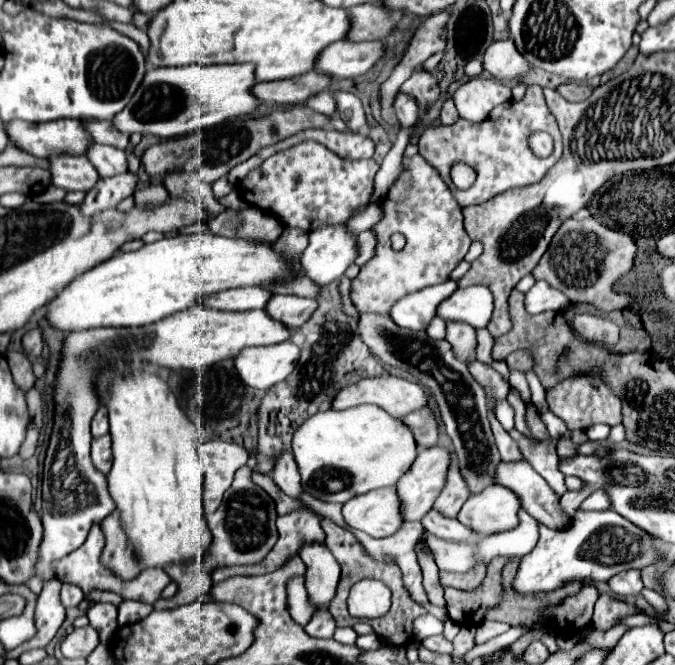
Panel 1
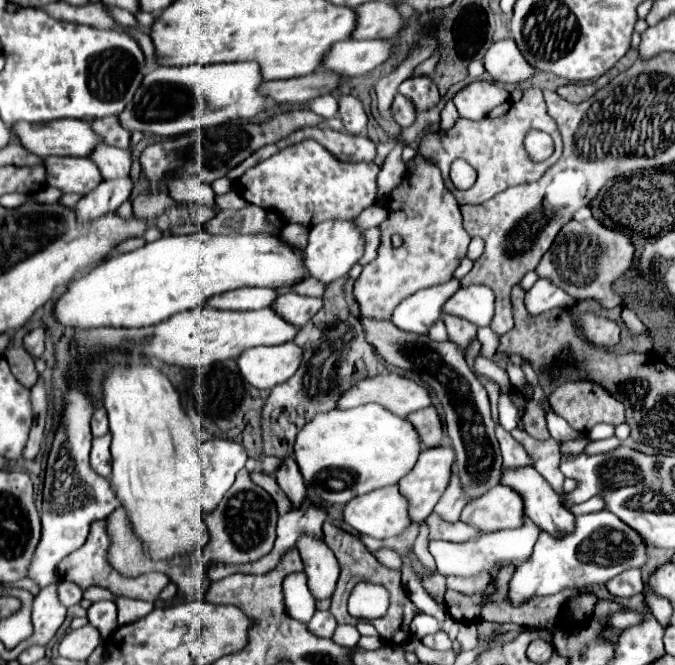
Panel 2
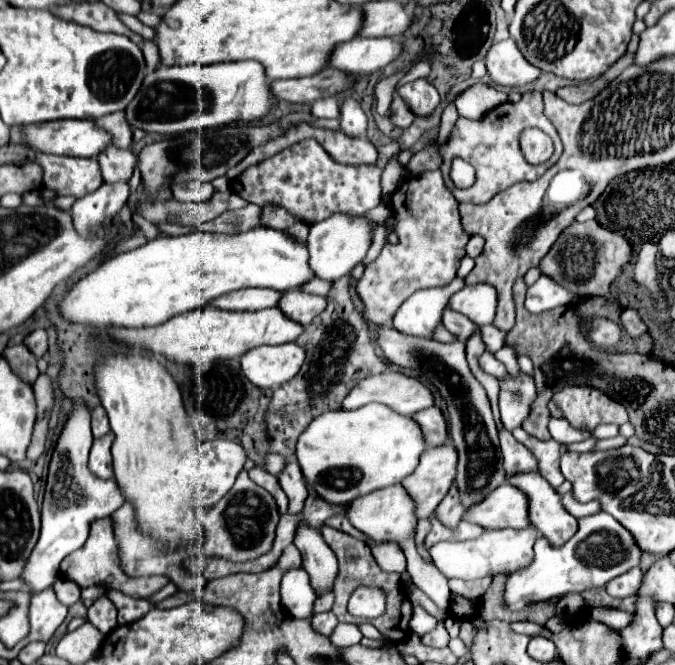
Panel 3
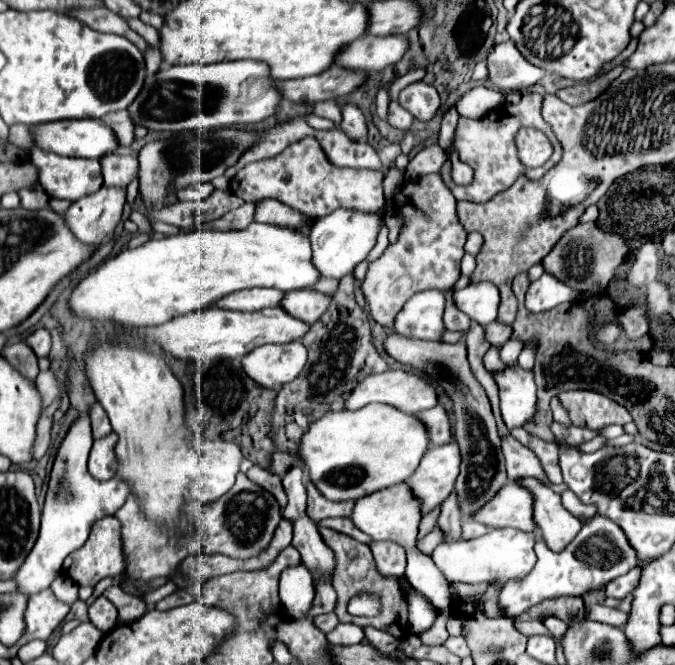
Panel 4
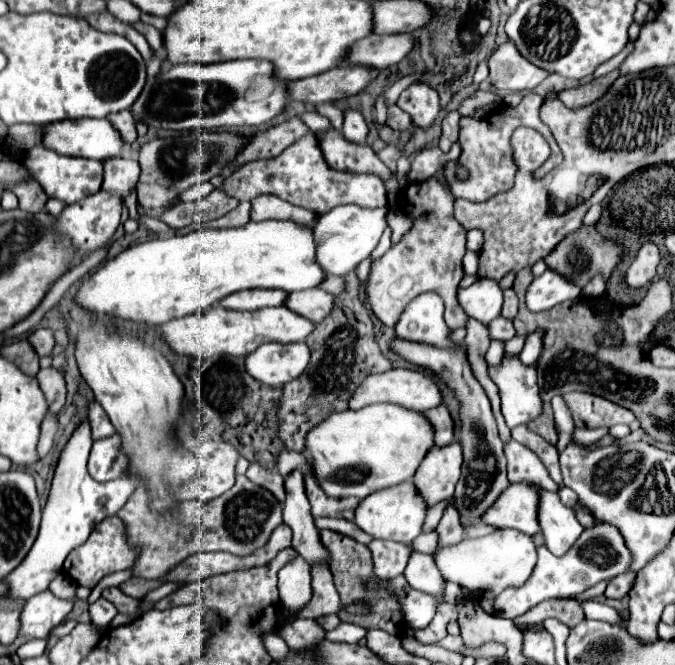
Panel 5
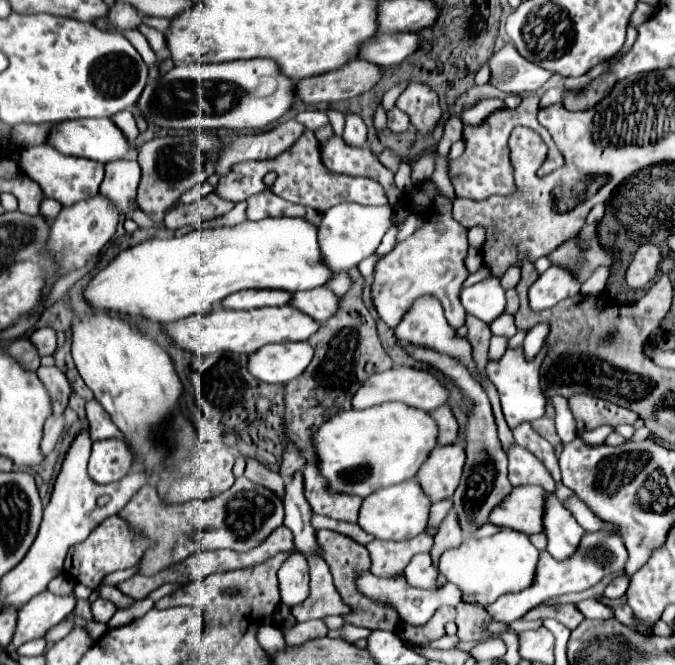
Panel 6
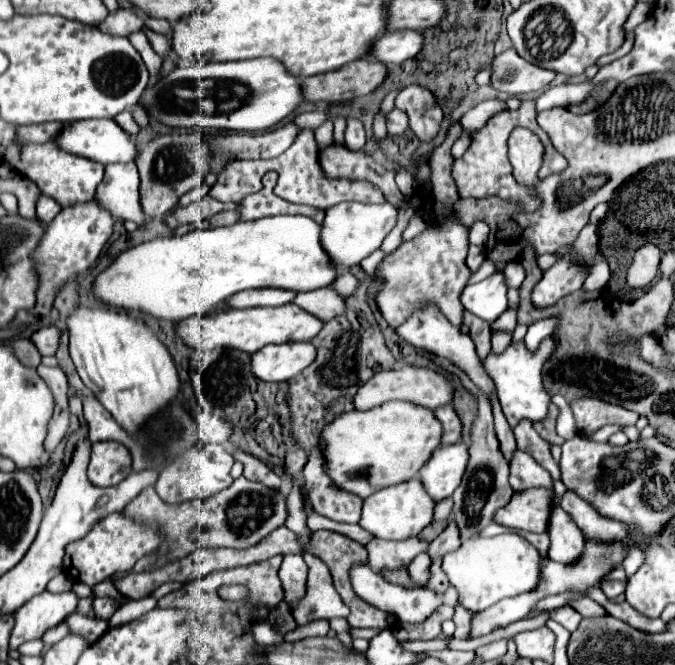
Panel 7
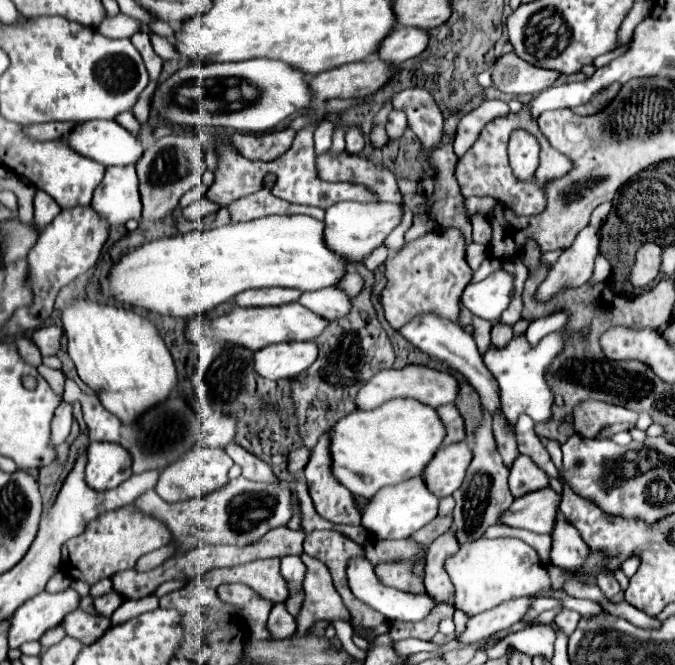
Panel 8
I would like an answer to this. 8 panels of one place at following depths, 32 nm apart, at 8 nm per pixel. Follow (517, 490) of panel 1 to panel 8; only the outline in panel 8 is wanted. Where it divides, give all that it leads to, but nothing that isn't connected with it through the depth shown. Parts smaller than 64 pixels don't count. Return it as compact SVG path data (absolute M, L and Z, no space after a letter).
M562 512L556 514L556 528L552 530L552 552L550 560L566 570L578 570L588 556L588 546L584 544L580 532L568 524Z

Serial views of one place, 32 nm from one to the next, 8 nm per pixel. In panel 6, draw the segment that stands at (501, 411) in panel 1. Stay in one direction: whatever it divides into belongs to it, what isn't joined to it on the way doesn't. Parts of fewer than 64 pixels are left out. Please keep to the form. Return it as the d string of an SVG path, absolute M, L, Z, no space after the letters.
M546 346L532 362L528 362L528 360L524 360L522 348L520 350L506 350L506 354L498 362L488 362L488 366L486 366L488 378L498 388L498 394L502 400L502 412L504 412L510 428L516 428L522 422L532 422L532 420L544 416L544 408L548 402L542 388L540 388L540 364L544 360L544 354L546 354Z

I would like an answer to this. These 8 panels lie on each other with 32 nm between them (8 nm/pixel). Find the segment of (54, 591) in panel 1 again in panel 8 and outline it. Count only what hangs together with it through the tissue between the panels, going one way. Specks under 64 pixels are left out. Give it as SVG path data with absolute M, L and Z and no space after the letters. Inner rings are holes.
M68 588L58 594L50 592L40 592L38 596L26 600L12 616L12 626L10 626L10 648L20 648L24 642L30 640L40 640L40 636L58 626L64 616L72 610L78 608L80 596ZM24 608L32 608L30 612Z

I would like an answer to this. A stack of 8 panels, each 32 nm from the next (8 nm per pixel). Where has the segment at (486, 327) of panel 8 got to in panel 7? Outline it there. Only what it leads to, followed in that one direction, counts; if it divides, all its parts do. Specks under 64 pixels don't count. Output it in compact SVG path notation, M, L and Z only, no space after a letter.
M464 312L464 320L466 320L468 328L470 328L468 334L470 334L470 338L472 338L474 346L476 346L476 354L478 354L480 362L484 364L484 356L488 356L488 352L490 352L490 336L492 336L490 324L476 318L476 316L472 316L470 312Z

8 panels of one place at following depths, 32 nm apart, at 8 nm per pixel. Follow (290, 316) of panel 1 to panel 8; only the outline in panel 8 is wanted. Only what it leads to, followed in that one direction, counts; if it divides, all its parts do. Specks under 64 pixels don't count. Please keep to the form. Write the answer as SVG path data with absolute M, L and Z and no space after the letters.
M336 286L316 292L304 292L296 302L304 304L304 308L316 312L318 316L324 316L324 320L342 318L352 308L352 298Z

